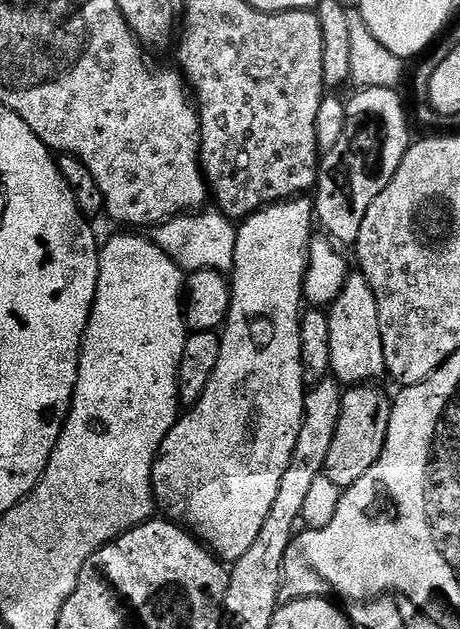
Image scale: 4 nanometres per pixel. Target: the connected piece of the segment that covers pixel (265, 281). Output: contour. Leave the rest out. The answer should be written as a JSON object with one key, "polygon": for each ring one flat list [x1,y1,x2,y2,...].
{"polygon":[[306,198,267,204,237,225,236,258,230,280,230,313,220,335,220,362,204,394,174,424,154,462,154,499,171,521,198,537,219,560,242,558,259,537,281,478,288,469,304,422,308,381,302,371,300,322,316,208]]}

